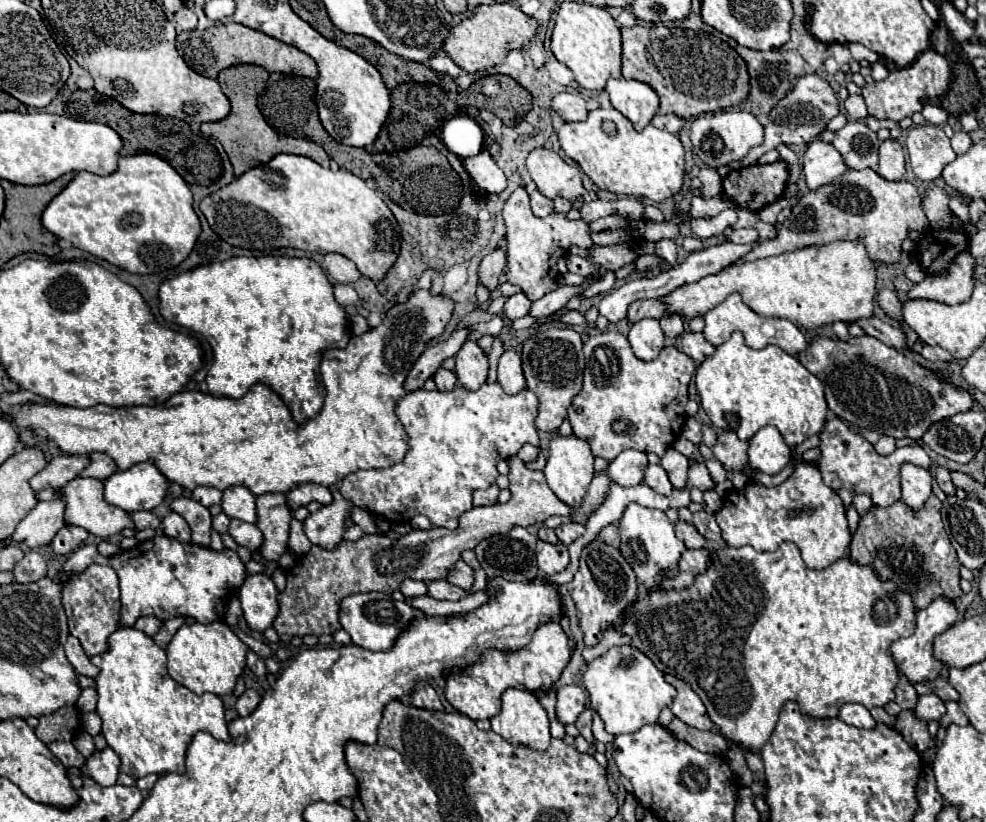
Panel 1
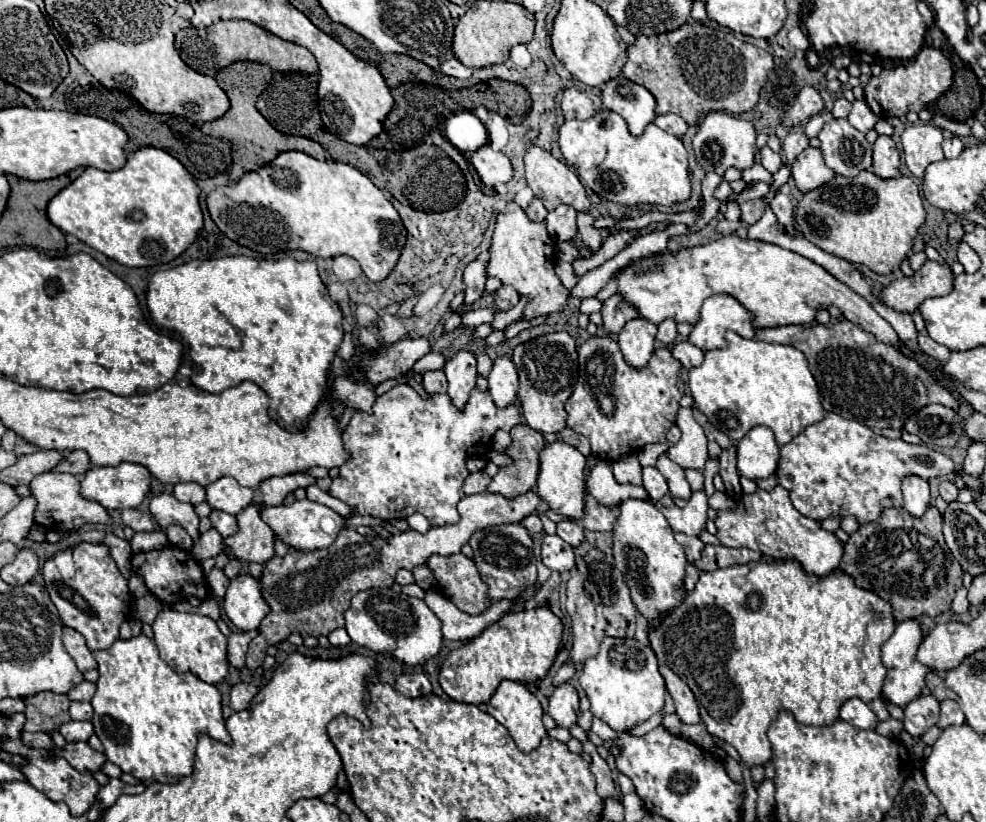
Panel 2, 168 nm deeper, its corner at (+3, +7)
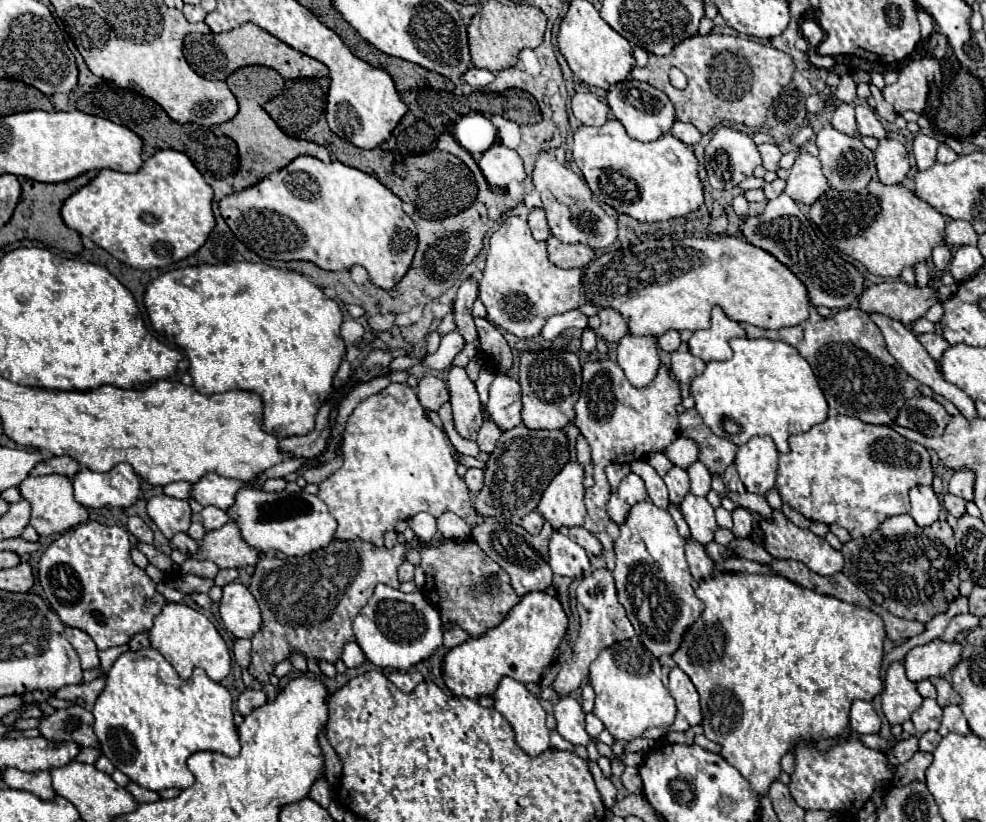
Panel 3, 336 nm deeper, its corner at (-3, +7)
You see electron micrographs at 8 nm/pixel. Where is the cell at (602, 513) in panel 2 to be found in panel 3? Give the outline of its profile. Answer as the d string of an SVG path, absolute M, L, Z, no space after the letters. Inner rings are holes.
M601 357L595 361L587 361L583 365L583 387L579 401L575 405L575 425L579 427L581 435L591 445L591 457L595 465L595 487L587 489L585 493L585 505L587 505L587 517L583 527L589 533L601 533L611 525L607 513L607 477L605 467L611 463L633 463L637 459L643 459L651 451L665 451L679 435L677 419L679 413L675 407L681 403L681 391L677 379L673 379L669 365L661 363L657 377L637 389L629 383L625 373L621 371L619 363Z

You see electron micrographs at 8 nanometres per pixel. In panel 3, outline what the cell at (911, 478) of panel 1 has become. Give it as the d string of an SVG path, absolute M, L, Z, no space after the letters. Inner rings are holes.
M915 485L909 491L909 497L911 497L911 511L909 511L909 515L915 519L915 523L919 527L933 525L937 521L939 509L941 509L933 487L931 485Z

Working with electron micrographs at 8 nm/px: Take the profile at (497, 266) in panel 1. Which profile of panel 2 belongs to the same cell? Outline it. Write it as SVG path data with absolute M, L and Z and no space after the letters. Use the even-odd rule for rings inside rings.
M471 261L465 271L463 271L463 283L465 283L465 299L463 305L471 305L477 299L481 299L483 289L485 289L485 279L487 279L487 271L485 271L485 263L481 261Z

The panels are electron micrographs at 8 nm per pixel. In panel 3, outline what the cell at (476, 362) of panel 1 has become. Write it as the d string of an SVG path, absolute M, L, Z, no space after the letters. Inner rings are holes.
M451 367L447 387L451 393L453 419L459 435L465 439L475 439L477 431L483 425L483 413L479 393L475 389L475 383L469 379L465 367Z

